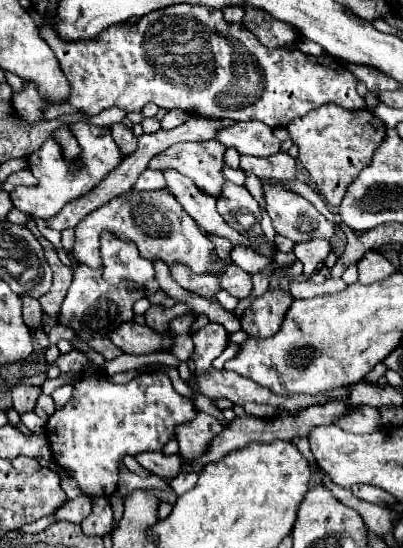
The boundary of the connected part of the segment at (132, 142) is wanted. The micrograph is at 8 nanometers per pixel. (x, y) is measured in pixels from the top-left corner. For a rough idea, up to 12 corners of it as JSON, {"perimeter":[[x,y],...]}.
{"perimeter":[[112,124],[114,142],[128,156],[138,148],[138,138],[124,124]]}

